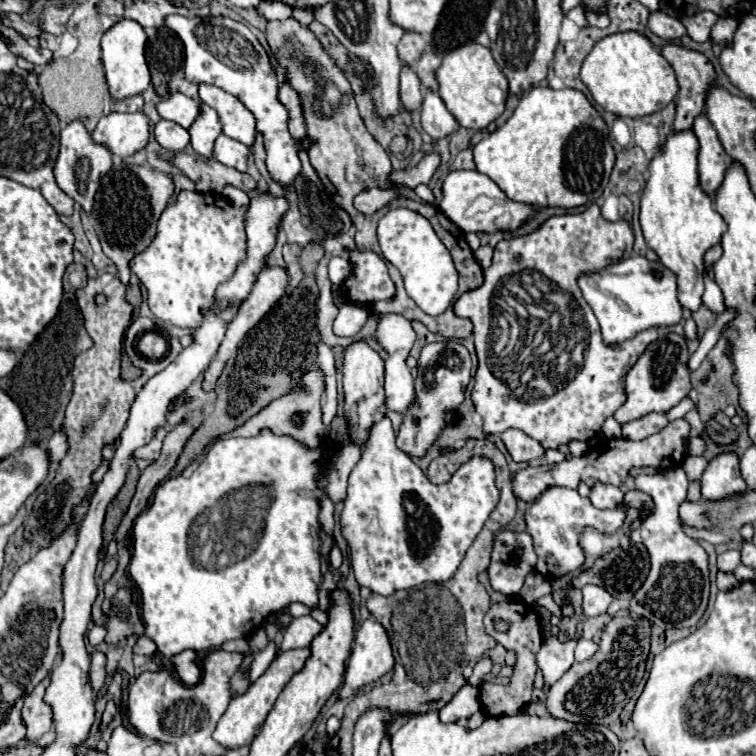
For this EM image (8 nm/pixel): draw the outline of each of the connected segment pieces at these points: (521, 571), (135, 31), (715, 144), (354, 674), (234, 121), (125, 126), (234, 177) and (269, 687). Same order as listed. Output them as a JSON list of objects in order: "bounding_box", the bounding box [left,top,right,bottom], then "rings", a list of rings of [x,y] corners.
[{"bounding_box":[488,529,536,597],"rings":[[[502,529],[496,535],[492,563],[488,567],[488,579],[494,591],[514,597],[522,589],[526,575],[534,571],[534,565],[536,553],[528,533]]]},{"bounding_box":[102,19,150,101],"rings":[[[122,19],[110,31],[104,33],[104,37],[102,37],[102,63],[104,63],[106,81],[108,81],[108,89],[110,89],[112,99],[122,101],[122,99],[128,99],[132,95],[140,95],[142,91],[146,91],[146,87],[150,87],[150,71],[146,65],[144,47],[146,47],[146,33],[136,21]]]},{"bounding_box":[692,115,728,197],"rings":[[[700,115],[694,121],[692,131],[700,143],[700,149],[698,149],[700,187],[706,195],[712,197],[712,195],[716,195],[716,187],[720,187],[720,183],[724,181],[724,171],[728,169],[726,151],[720,145],[716,129],[712,127],[712,123],[708,121],[706,115]]]},{"bounding_box":[340,617,394,695],"rings":[[[372,617],[366,619],[356,633],[354,649],[346,665],[340,695],[354,695],[360,687],[374,683],[394,667],[388,635]]]},{"bounding_box":[198,83,256,147],"rings":[[[206,83],[198,85],[198,95],[204,105],[212,107],[220,115],[222,131],[228,137],[252,147],[256,137],[256,129],[254,129],[256,123],[254,123],[254,115],[242,105],[240,99],[228,95],[226,91],[220,91],[220,87],[212,87]]]},{"bounding_box":[92,113,150,157],"rings":[[[110,113],[100,119],[92,131],[96,143],[104,143],[110,153],[118,157],[130,157],[142,151],[148,143],[150,129],[144,113]]]},{"bounding_box":[172,153,256,193],"rings":[[[178,153],[172,157],[172,163],[194,181],[196,191],[200,193],[222,193],[226,185],[234,185],[236,189],[250,193],[256,191],[256,181],[248,173],[240,173],[232,167],[218,163],[216,159],[206,159],[196,153]]]},{"bounding_box":[214,647,310,749],"rings":[[[304,647],[304,649],[290,649],[290,651],[280,653],[270,663],[270,667],[254,683],[248,685],[248,689],[242,695],[238,695],[238,697],[232,699],[230,707],[226,709],[226,713],[222,715],[222,719],[220,719],[220,723],[218,723],[216,731],[214,731],[214,739],[220,745],[230,747],[230,749],[236,749],[236,747],[242,747],[242,745],[252,743],[252,739],[254,739],[254,727],[266,719],[268,711],[276,703],[278,695],[282,693],[284,685],[292,679],[294,673],[298,673],[304,667],[304,663],[306,663],[308,657],[310,657],[310,649],[308,647]]]}]

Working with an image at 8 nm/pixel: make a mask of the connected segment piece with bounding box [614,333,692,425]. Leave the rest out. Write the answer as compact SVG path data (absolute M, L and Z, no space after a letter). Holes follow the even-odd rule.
M668 333L668 335L660 337L658 341L650 343L648 349L644 351L644 355L636 361L636 365L626 375L628 399L614 413L614 419L620 425L624 425L624 423L640 419L640 417L644 417L646 413L652 413L652 411L666 413L680 399L688 397L690 389L692 389L688 359L690 359L690 353L688 353L688 347L686 347L686 339L682 335L678 335L678 333ZM674 355L678 355L678 357L674 359Z

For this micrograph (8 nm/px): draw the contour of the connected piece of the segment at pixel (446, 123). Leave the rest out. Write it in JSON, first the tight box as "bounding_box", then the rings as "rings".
{"bounding_box":[420,89,460,139],"rings":[[[424,89],[424,103],[420,115],[422,115],[422,127],[432,139],[442,139],[450,133],[456,133],[460,127],[454,115],[446,109],[444,101],[430,89]]]}

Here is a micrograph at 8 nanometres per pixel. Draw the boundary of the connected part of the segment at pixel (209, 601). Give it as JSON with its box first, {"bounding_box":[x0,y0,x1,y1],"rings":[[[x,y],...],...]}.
{"bounding_box":[128,431,332,659],"rings":[[[262,431],[258,437],[250,437],[250,439],[244,439],[244,437],[218,439],[212,443],[212,447],[208,449],[208,455],[198,465],[198,469],[192,473],[190,479],[184,479],[182,475],[178,475],[178,477],[166,479],[164,483],[158,485],[150,509],[140,513],[138,519],[134,521],[132,561],[130,561],[128,573],[140,589],[146,635],[156,643],[158,651],[164,657],[170,659],[172,655],[178,655],[180,651],[186,651],[186,649],[202,653],[208,649],[218,649],[222,643],[226,643],[230,639],[250,637],[254,631],[258,631],[264,625],[264,621],[272,613],[286,609],[292,601],[298,601],[298,603],[304,603],[306,607],[310,607],[310,611],[312,611],[310,615],[316,621],[320,621],[322,625],[326,625],[326,613],[322,609],[318,609],[318,583],[322,579],[322,573],[320,573],[320,537],[318,537],[320,523],[318,523],[318,503],[316,501],[322,497],[322,493],[316,487],[316,481],[320,475],[320,465],[328,459],[330,451],[332,451],[332,447],[326,443],[308,451],[292,437],[278,437],[270,431]]]}

